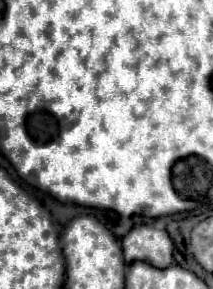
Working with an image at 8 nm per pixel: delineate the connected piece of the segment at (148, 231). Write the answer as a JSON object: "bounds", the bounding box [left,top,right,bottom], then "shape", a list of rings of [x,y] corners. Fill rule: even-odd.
{"bounds":[122,225,174,267],"shape":[[[150,225],[134,227],[122,239],[124,259],[126,263],[132,261],[146,261],[154,267],[170,267],[174,263],[174,243],[164,229],[156,229]]]}

